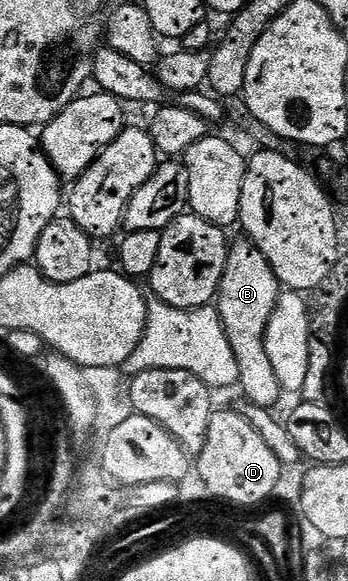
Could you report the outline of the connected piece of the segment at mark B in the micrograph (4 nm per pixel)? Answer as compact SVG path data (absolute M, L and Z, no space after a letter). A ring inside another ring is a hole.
M249 241L241 242L229 248L224 277L218 286L216 308L239 366L237 386L249 402L271 409L283 393L266 352L266 329L278 304L280 284L264 253L260 253L260 249Z

